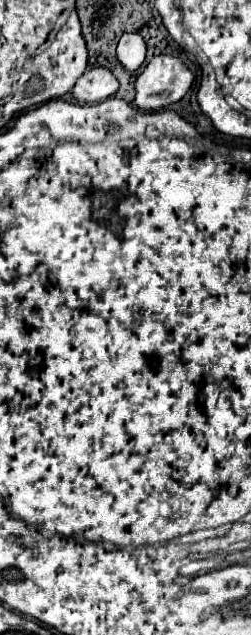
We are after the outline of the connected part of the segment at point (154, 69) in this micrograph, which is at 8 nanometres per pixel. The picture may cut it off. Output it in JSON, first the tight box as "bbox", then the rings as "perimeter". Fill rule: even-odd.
{"bbox":[135,55,193,111],"perimeter":[[[155,55],[135,81],[135,105],[141,111],[159,111],[177,103],[193,85],[193,73],[173,55]]]}

